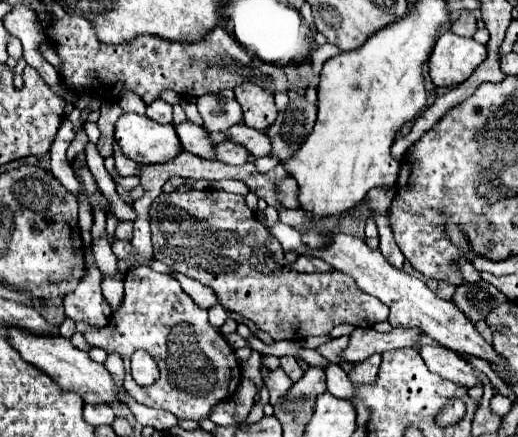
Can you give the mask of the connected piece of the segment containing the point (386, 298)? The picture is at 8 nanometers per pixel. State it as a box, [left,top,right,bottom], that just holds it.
[256,209,502,363]

